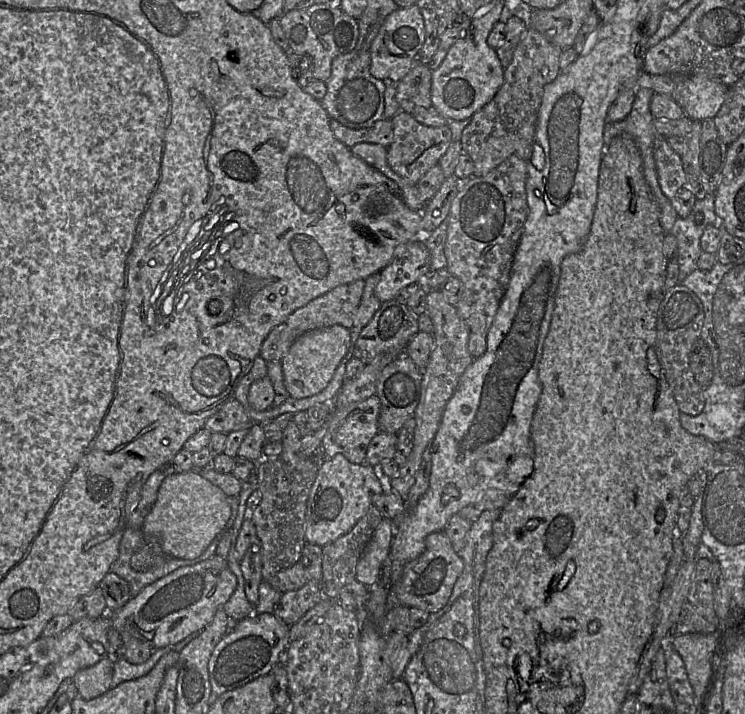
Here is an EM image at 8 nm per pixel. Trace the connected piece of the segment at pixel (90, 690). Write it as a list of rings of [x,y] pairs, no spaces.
[[[107,657],[93,666],[81,669],[73,677],[78,697],[96,698],[112,688],[114,663]]]

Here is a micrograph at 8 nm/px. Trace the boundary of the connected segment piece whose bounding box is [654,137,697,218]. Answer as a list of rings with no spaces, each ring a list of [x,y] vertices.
[[[657,137],[654,159],[662,192],[670,200],[678,217],[688,217],[697,198],[690,190],[681,156],[670,147],[667,138]]]

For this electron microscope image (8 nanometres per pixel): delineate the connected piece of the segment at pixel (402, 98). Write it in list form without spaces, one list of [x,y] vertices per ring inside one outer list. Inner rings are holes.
[[[416,63],[398,83],[396,100],[399,110],[409,114],[426,110],[432,106],[432,71],[422,63]]]

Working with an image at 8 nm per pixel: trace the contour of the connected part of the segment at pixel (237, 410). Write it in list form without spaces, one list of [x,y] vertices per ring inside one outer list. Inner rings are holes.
[[[233,397],[206,420],[204,428],[211,433],[222,432],[228,434],[232,431],[248,429],[250,423],[251,421],[242,404]]]

